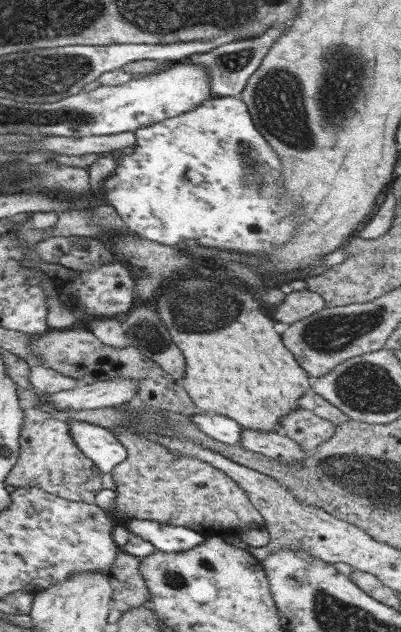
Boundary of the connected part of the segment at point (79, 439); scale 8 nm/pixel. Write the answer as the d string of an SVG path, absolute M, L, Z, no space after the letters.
M69 420L69 425L80 452L88 457L101 473L109 473L126 458L125 447L107 429L75 420Z

